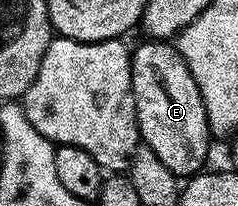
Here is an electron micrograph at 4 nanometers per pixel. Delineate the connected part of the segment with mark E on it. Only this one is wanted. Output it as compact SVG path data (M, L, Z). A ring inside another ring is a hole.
M143 41L139 48L131 51L131 80L140 140L149 149L153 149L157 157L161 157L165 169L169 169L176 177L200 174L204 170L203 162L207 159L207 150L211 147L213 136L205 113L205 105L201 101L201 93L197 89L197 81L193 81L193 73L187 68L187 62L182 55L170 42Z

